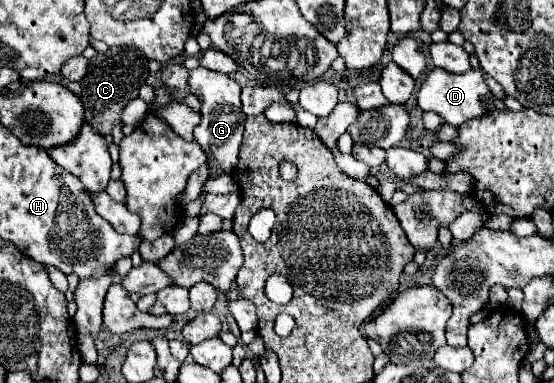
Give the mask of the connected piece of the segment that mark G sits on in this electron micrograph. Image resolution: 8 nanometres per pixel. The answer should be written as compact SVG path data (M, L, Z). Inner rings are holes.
M196 68L190 70L190 80L188 80L190 92L202 102L202 120L200 124L194 128L194 138L196 142L202 146L202 150L206 154L212 154L214 160L226 170L232 172L234 170L234 162L236 162L236 154L242 142L242 132L244 132L244 120L246 116L242 114L242 106L240 106L240 84L230 78L228 74L220 74L220 72L212 72L206 68Z

